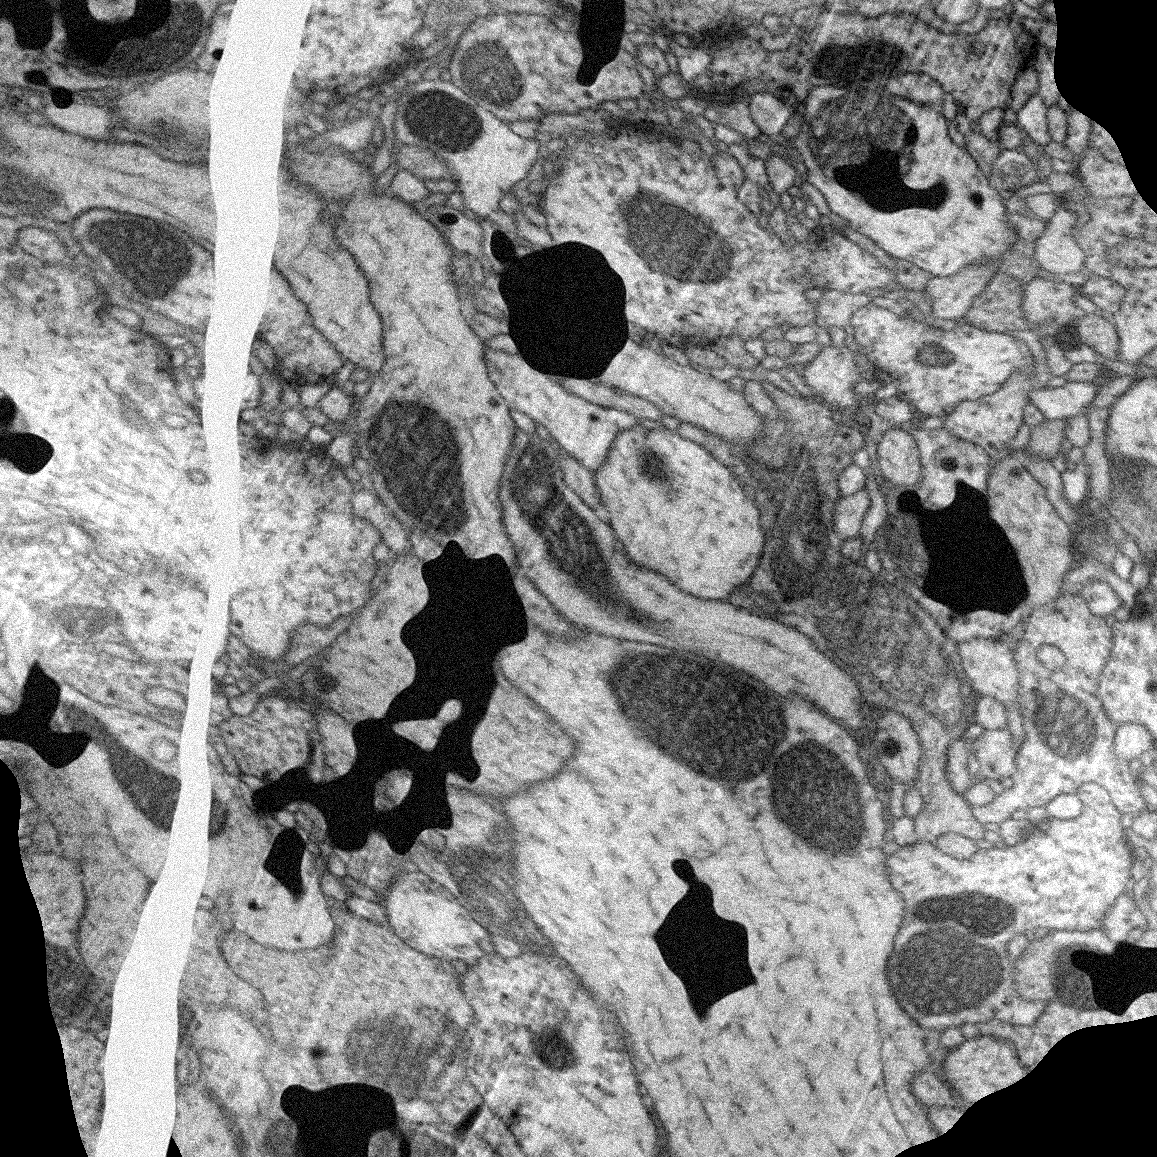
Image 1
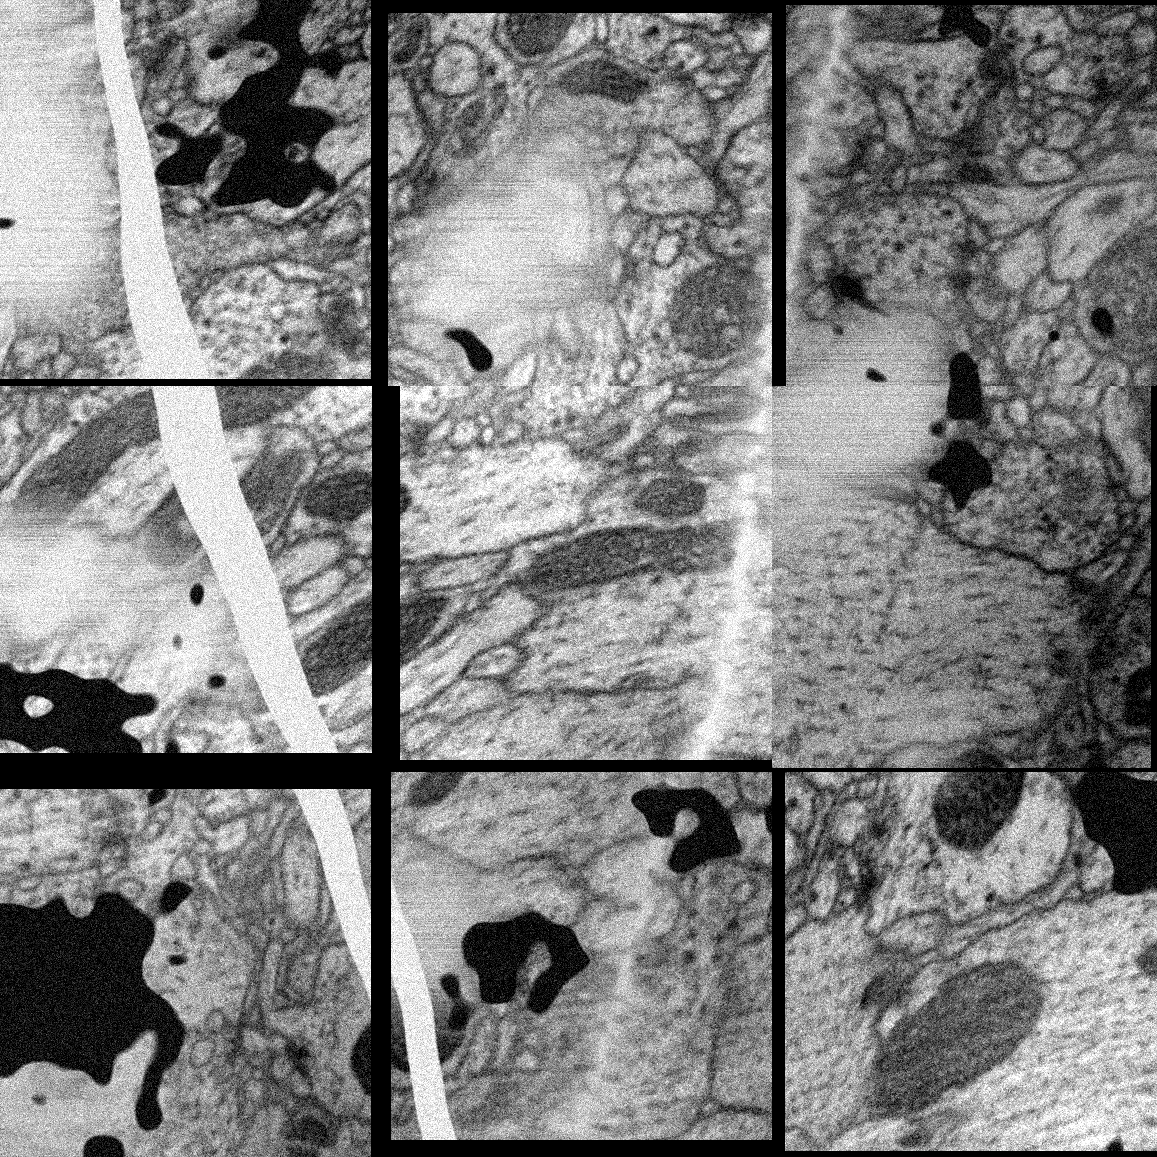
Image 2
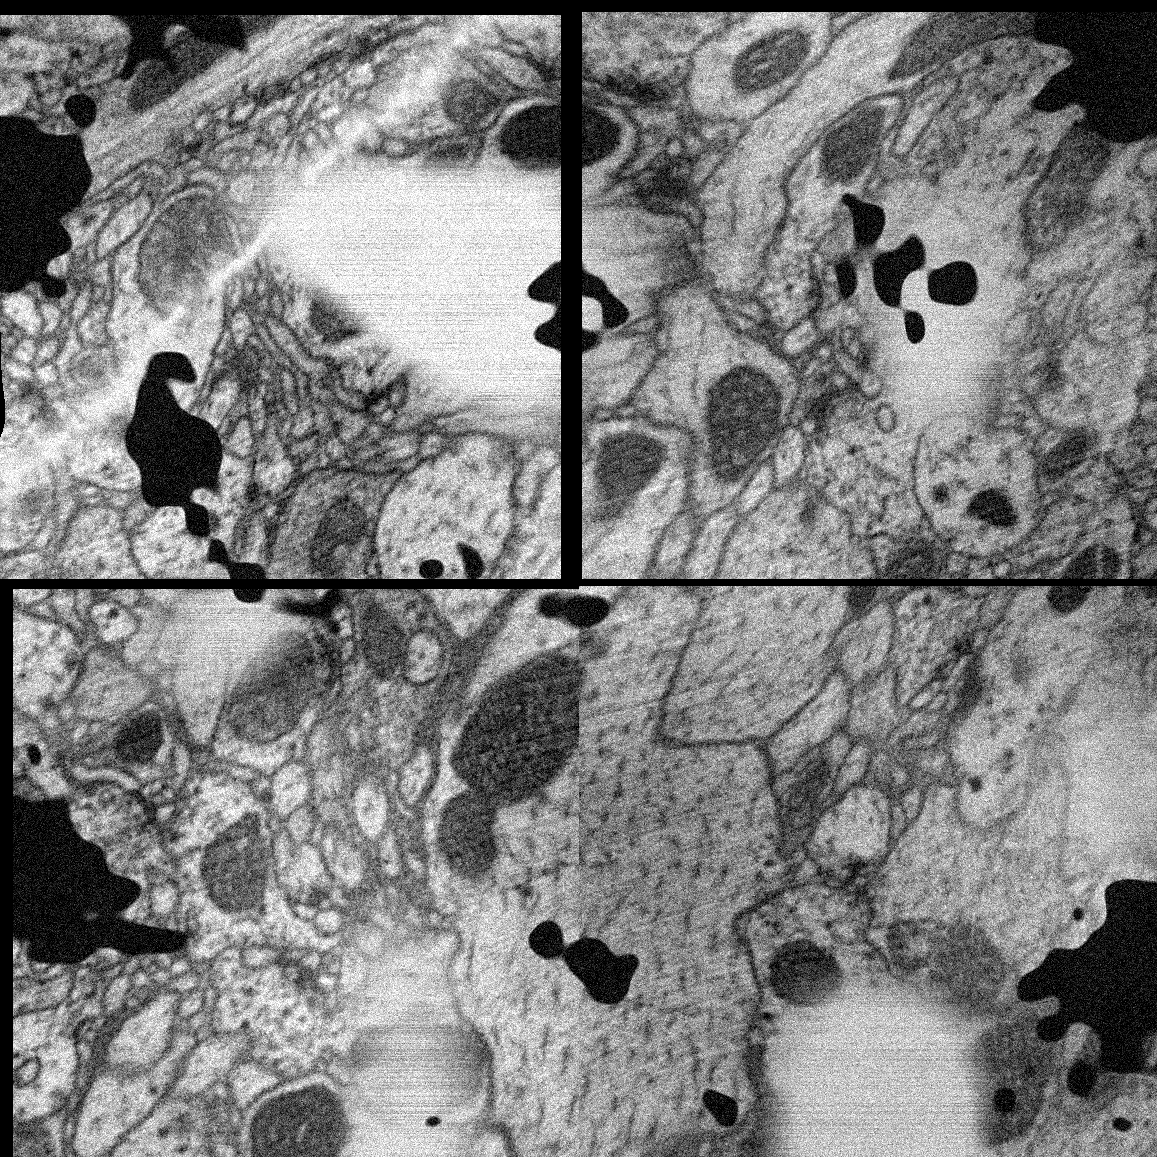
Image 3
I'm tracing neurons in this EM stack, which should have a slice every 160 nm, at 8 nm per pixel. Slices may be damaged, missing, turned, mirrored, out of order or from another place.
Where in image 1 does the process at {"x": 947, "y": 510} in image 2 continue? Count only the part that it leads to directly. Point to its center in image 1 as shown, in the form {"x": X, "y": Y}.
{"x": 1067, "y": 875}

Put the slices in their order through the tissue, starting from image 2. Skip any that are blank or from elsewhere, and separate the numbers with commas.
2, 3, 1

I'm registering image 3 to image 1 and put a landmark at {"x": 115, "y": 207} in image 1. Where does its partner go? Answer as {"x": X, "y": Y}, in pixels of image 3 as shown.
{"x": 846, "y": 102}

